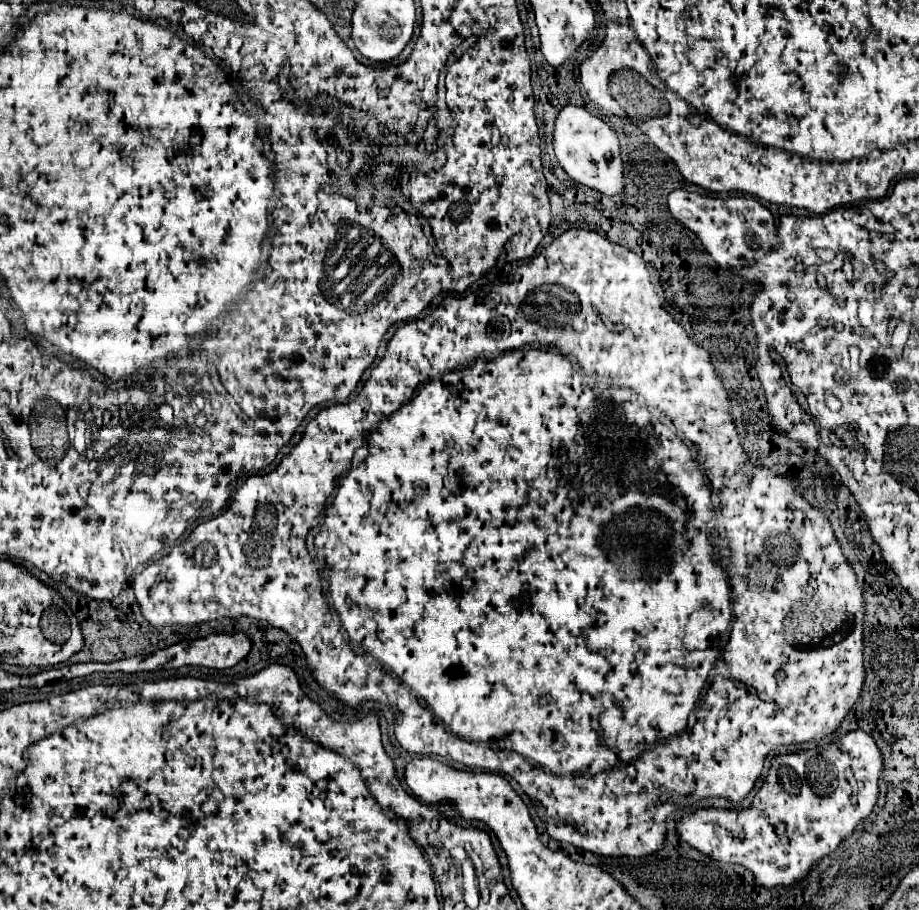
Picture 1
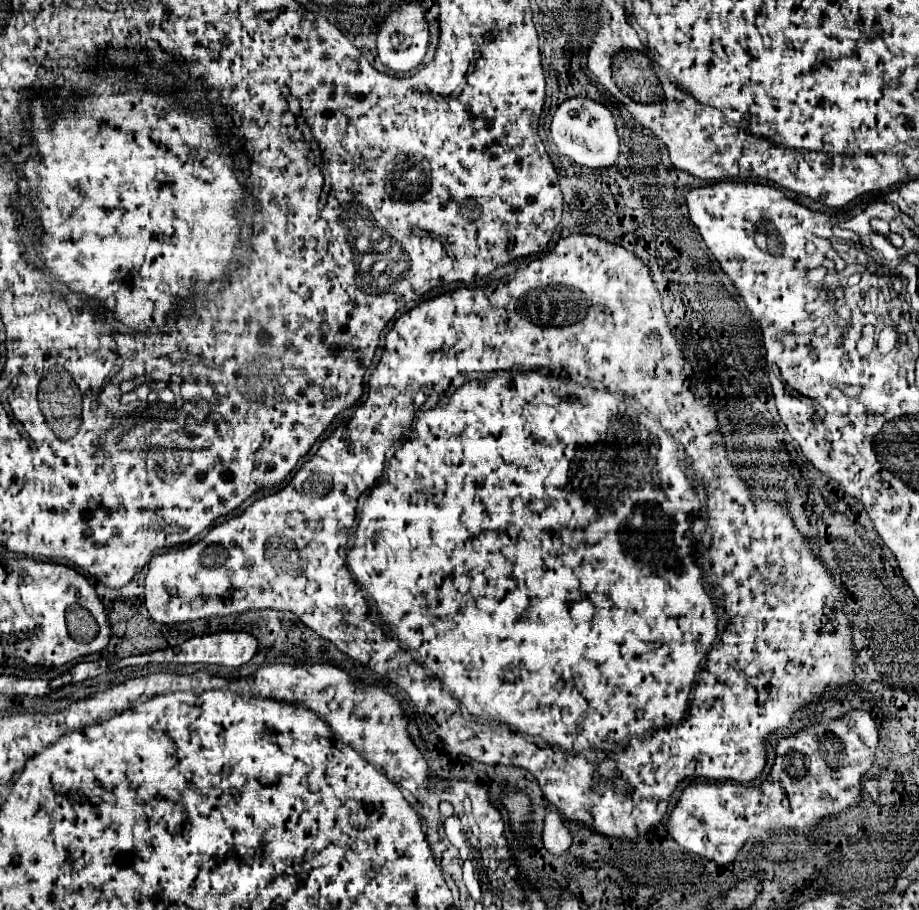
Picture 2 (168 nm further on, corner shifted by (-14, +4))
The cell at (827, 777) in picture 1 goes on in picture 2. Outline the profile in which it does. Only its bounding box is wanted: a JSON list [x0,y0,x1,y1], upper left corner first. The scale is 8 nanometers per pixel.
[666,710,878,864]

